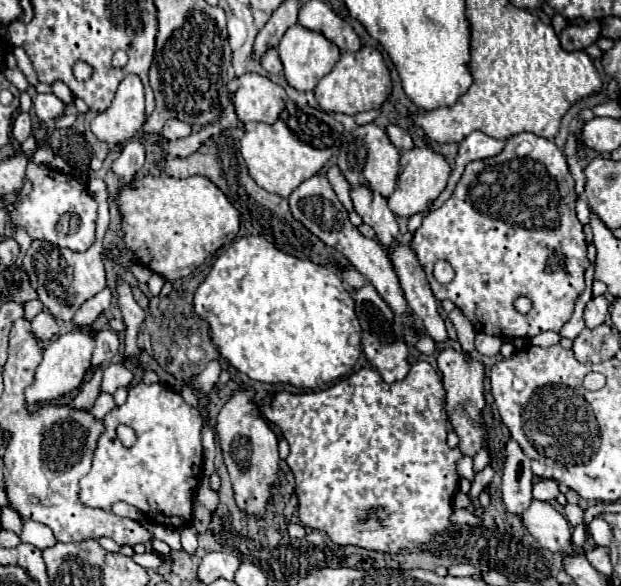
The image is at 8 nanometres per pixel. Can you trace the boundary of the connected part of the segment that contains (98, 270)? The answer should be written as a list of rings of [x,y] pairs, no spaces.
[[[33,241],[29,251],[23,257],[23,269],[29,275],[31,287],[35,289],[39,301],[53,313],[57,319],[71,321],[75,311],[93,295],[105,289],[105,269],[101,259],[101,241],[95,241],[85,253],[71,249],[61,249],[47,241]]]

